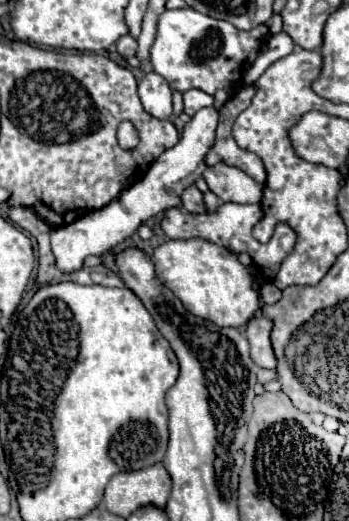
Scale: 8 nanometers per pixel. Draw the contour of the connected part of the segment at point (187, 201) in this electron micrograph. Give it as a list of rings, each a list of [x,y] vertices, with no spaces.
[[[191,185],[189,189],[183,191],[181,203],[183,203],[183,207],[185,207],[189,213],[203,213],[203,211],[205,211],[203,195],[201,195],[201,191],[199,191],[195,185]]]

